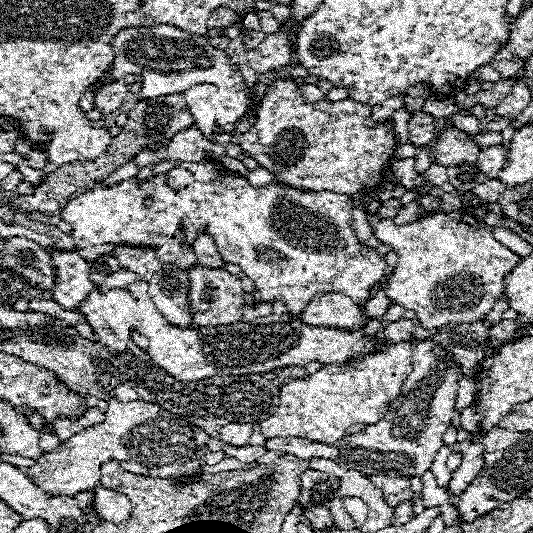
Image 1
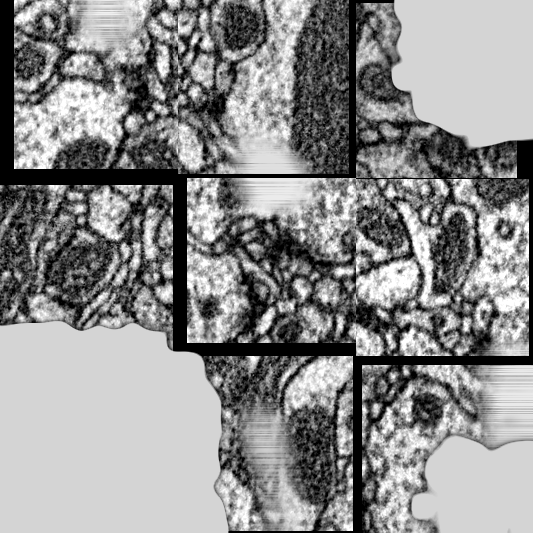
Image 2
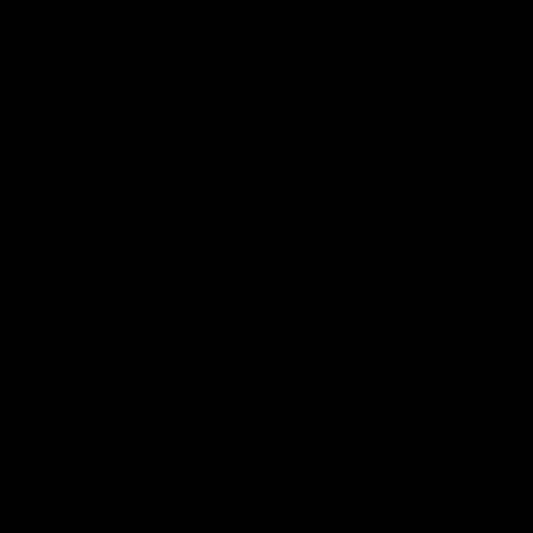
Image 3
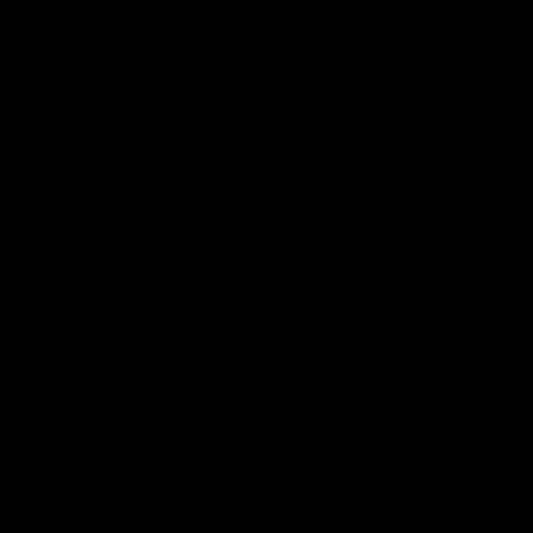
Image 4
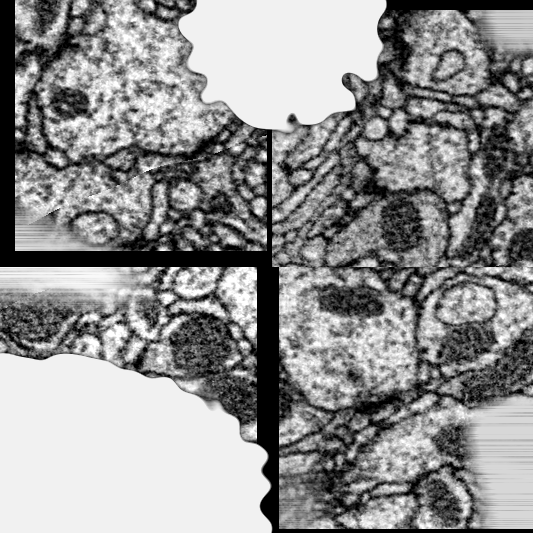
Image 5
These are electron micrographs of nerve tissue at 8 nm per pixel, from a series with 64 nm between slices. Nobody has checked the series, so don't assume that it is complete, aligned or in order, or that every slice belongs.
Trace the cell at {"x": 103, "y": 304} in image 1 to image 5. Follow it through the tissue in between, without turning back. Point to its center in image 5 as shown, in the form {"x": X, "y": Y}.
{"x": 238, "y": 407}

